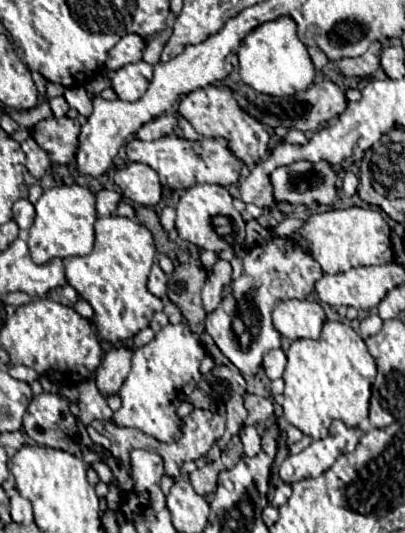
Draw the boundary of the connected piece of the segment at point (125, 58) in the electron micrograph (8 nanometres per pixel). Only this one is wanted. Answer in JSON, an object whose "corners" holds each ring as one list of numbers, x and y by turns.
{"corners":[[127,34,123,36,111,50,109,50,109,58,105,62,107,70,109,72,115,72,119,70,121,66,125,64,131,64,131,62,139,62,141,60,141,54,143,54,143,48,145,48,145,42,135,36,135,34]]}

